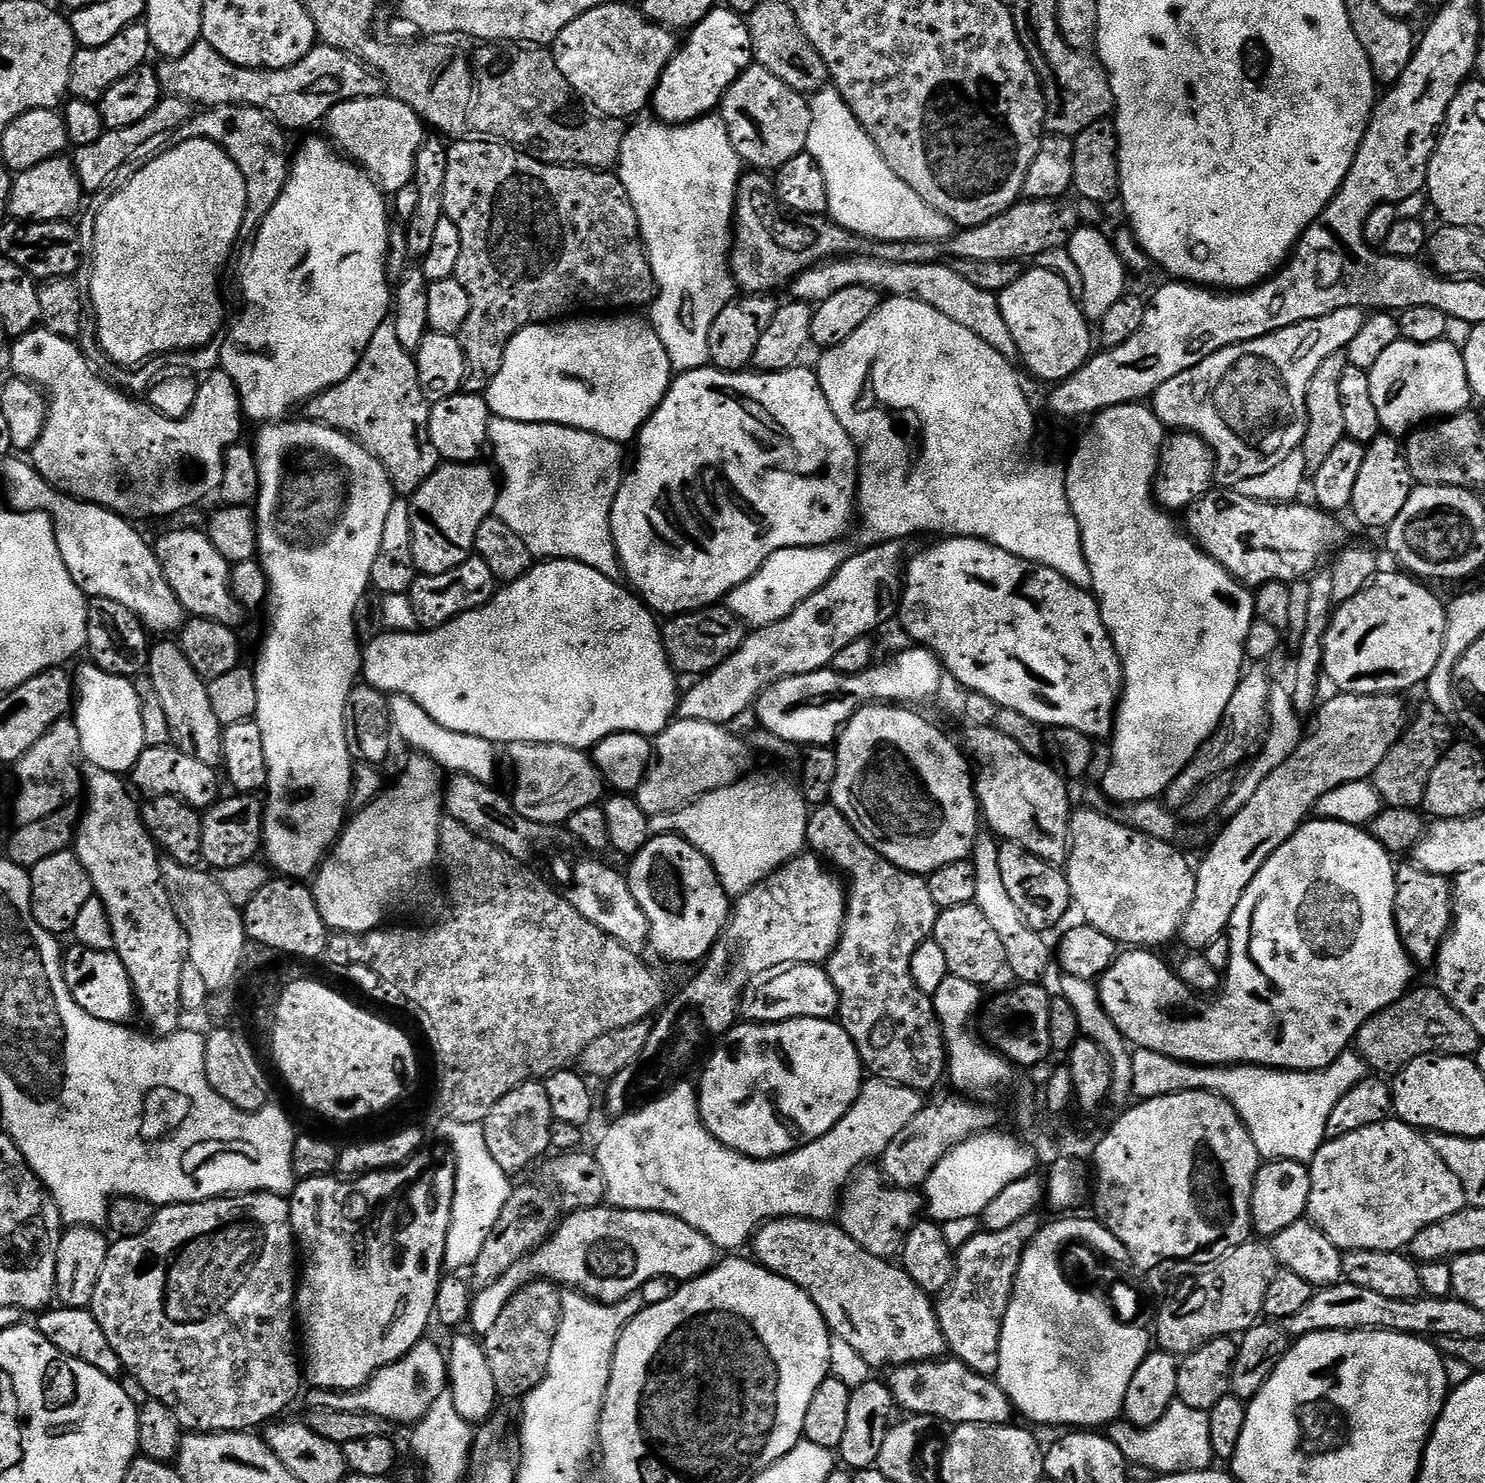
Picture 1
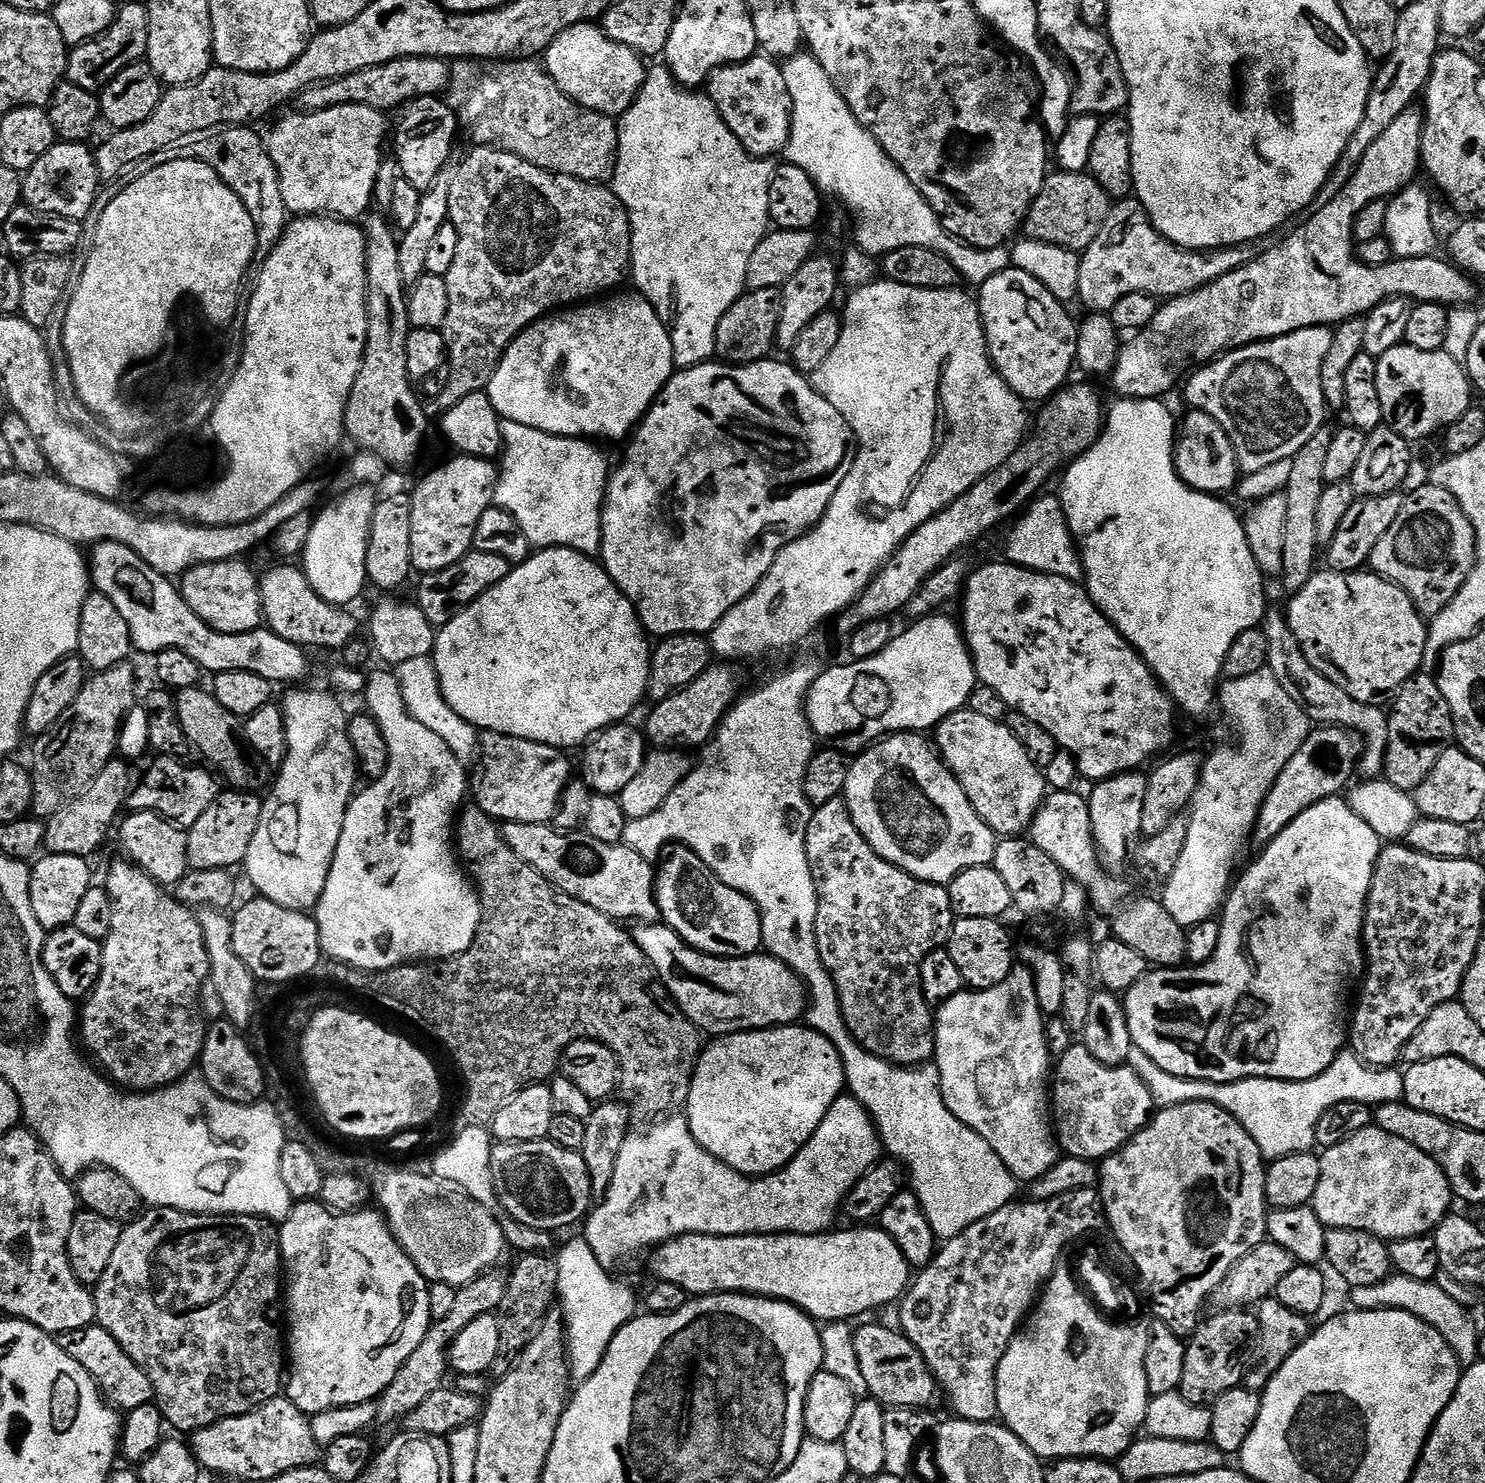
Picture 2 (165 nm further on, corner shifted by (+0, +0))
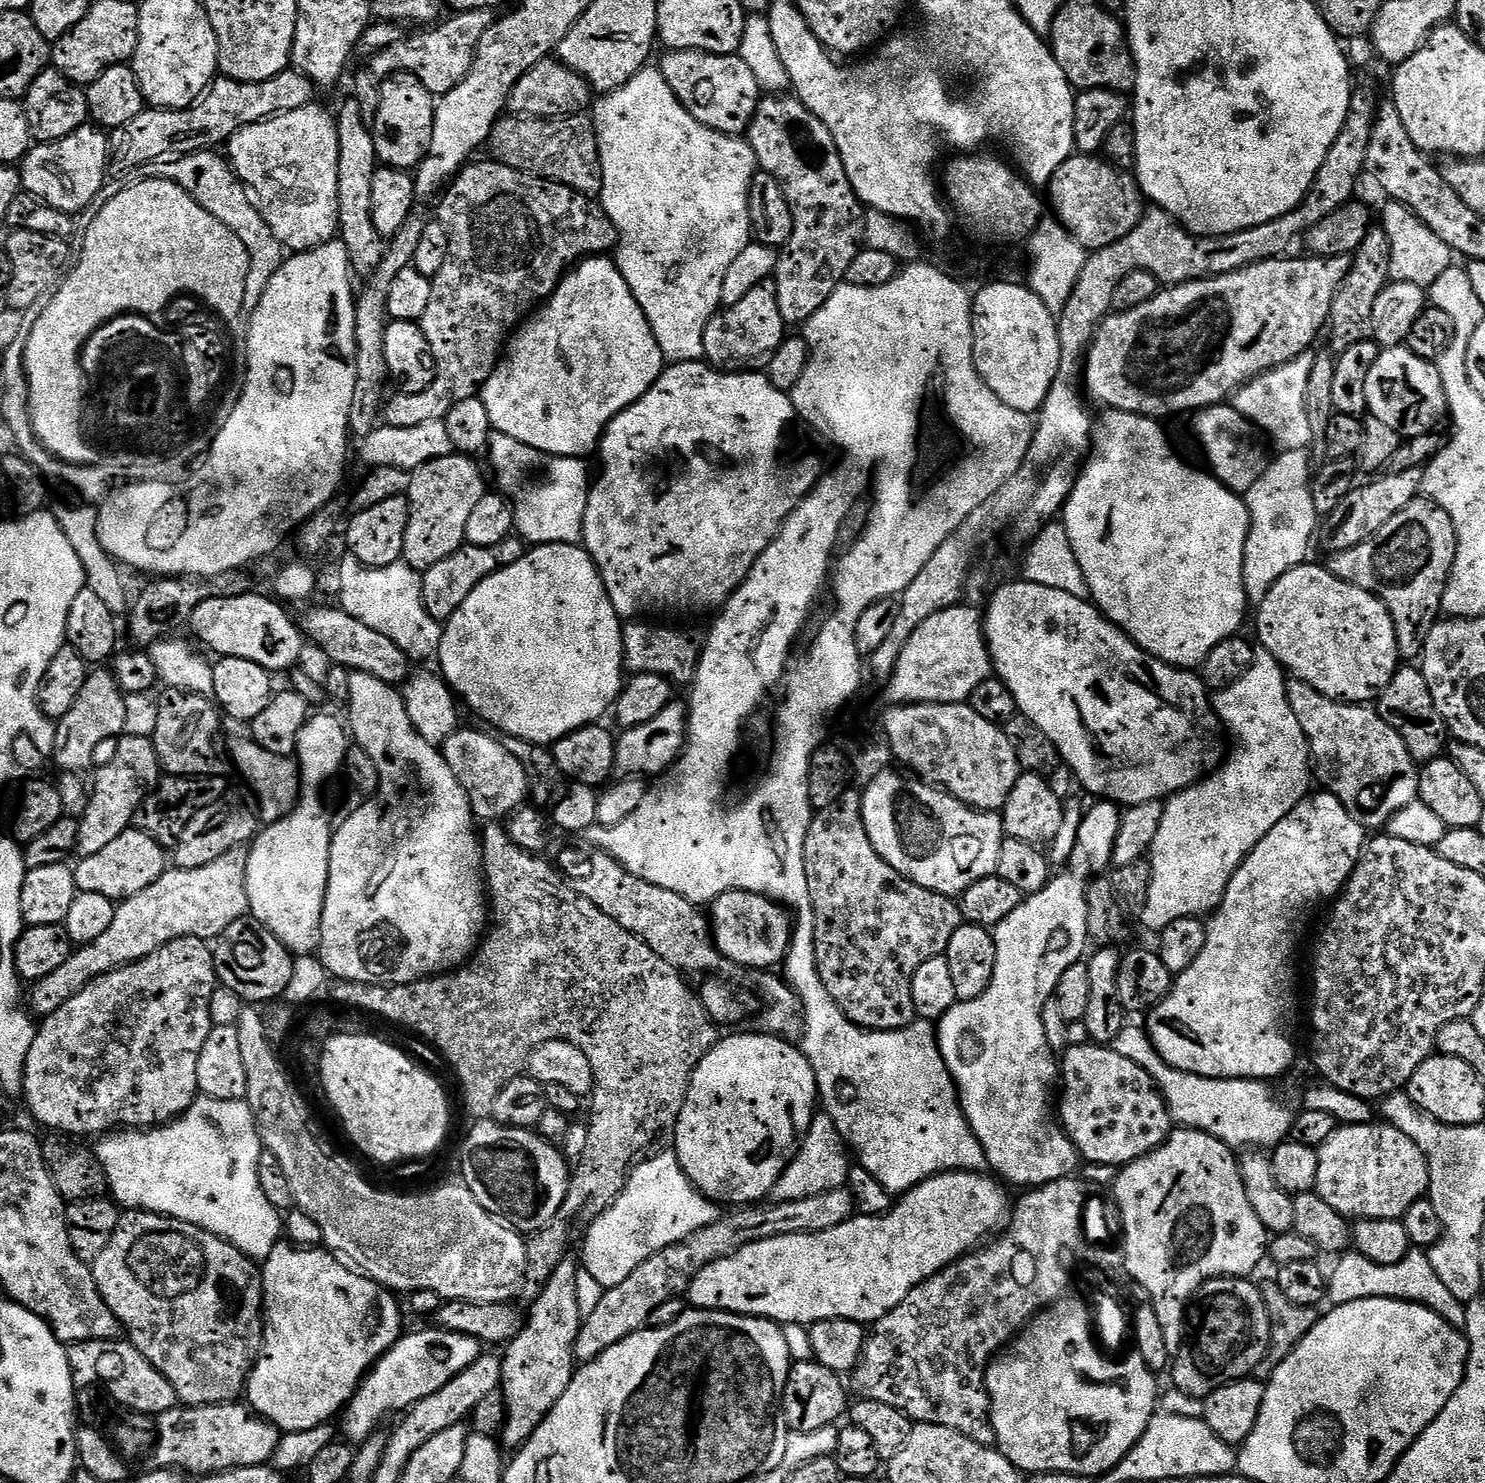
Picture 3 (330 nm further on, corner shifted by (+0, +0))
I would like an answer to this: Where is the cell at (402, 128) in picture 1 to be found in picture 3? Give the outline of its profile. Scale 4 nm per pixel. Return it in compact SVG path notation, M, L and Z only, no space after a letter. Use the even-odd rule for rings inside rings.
M313 102L305 108L290 110L290 114L271 116L268 120L246 126L232 135L226 145L226 156L236 171L236 177L245 189L254 193L255 203L270 230L281 246L292 254L309 252L311 248L333 243L340 230L337 117L333 113L331 116L326 109L319 108L318 104Z

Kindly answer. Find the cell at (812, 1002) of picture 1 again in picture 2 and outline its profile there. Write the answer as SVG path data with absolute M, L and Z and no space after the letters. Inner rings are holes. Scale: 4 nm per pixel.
M663 922L637 923L633 928L636 929L631 929L630 935L656 973L656 979L701 1033L723 1038L736 1032L783 1028L795 1025L799 1021L796 1019L805 1015L808 994L804 981L777 956L757 954L727 960L691 948Z

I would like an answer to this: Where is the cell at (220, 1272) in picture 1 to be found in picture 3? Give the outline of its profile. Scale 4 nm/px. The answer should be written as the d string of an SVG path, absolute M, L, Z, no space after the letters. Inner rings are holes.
M128 1210L121 1215L118 1230L114 1230L114 1238L110 1238L106 1250L98 1254L91 1264L94 1282L114 1318L118 1318L123 1335L129 1344L138 1349L160 1374L162 1374L176 1391L177 1401L189 1408L206 1406L207 1404L235 1404L245 1395L256 1360L264 1345L264 1277L257 1261L251 1260L242 1250L238 1250L229 1240L215 1236L204 1228L194 1226L185 1220L176 1220L173 1216L162 1216L159 1212Z

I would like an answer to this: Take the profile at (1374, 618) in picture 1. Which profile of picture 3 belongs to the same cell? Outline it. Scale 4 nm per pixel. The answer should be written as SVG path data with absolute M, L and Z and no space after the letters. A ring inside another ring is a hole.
M1305 562L1299 564L1294 570L1290 570L1286 574L1282 574L1282 578L1278 578L1273 584L1273 588L1266 594L1265 600L1255 609L1256 612L1256 636L1260 639L1259 647L1272 655L1273 658L1280 663L1280 667L1287 670L1295 679L1304 680L1310 686L1314 686L1314 690L1318 690L1326 698L1331 700L1342 700L1345 704L1363 704L1375 701L1381 692L1386 690L1386 686L1394 678L1398 665L1401 663L1402 657L1400 647L1396 641L1396 627L1392 621L1388 608L1374 594L1370 594L1366 590L1362 590L1358 586L1354 586L1350 582L1346 582L1342 578L1338 578L1327 567L1319 568L1313 562Z

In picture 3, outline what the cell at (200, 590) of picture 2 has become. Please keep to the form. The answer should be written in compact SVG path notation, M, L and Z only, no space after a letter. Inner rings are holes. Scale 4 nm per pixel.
M254 592L212 596L202 601L194 610L190 629L217 657L246 658L246 662L258 662L267 672L287 673L299 665L296 663L304 652L306 637L301 625L288 617L284 609L287 607L279 599L255 596Z

